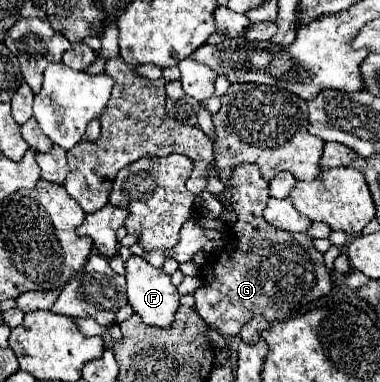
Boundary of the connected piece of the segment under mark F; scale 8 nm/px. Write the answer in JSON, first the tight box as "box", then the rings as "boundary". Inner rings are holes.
{"box":[125,256,179,328],"boundary":[[[131,256],[125,262],[125,278],[127,278],[127,298],[133,310],[141,316],[141,320],[149,326],[161,326],[167,328],[175,322],[175,312],[179,308],[179,292],[171,284],[171,276],[165,274],[161,268],[151,266],[145,258],[141,256]]]}

